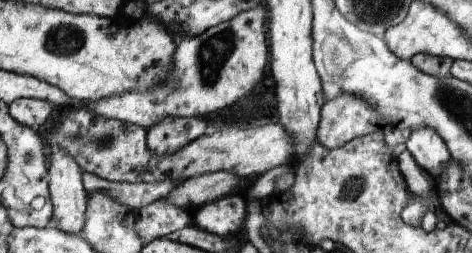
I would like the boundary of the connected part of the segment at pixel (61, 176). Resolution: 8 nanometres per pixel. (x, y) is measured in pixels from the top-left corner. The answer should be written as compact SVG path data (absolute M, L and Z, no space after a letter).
M52 148L48 155L47 175L49 175L48 190L53 214L50 225L65 234L82 235L85 213L87 212L88 195L84 188L83 171L73 160L73 156L63 148Z

